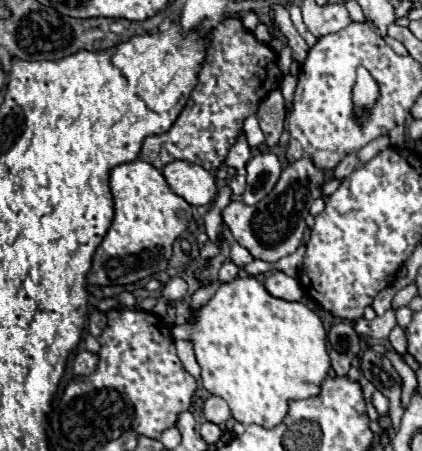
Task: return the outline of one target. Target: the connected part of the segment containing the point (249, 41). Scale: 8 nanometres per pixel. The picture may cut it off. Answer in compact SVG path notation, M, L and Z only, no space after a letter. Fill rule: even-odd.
M224 19L208 35L206 63L198 73L198 85L192 89L188 105L182 109L170 131L144 139L140 159L156 169L162 169L170 161L186 159L214 173L242 131L244 119L256 113L266 93L278 89L282 73L276 63L274 51L264 43L258 43L252 33L244 31L238 19Z

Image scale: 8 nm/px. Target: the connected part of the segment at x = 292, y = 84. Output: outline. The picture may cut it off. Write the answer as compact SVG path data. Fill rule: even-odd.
M288 74L282 80L280 89L285 100L285 107L287 112L289 108L292 106L297 82L297 78L291 74Z

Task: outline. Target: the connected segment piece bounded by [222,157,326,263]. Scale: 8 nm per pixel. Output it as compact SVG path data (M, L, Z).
M302 157L286 165L276 189L268 197L264 197L256 205L246 205L242 201L230 201L230 205L222 211L222 219L232 231L234 239L242 247L246 247L256 259L274 263L294 253L296 247L302 243L302 237L306 231L304 219L310 213L310 205L314 203L314 199L320 197L324 181L326 181L324 169L316 167L312 159Z

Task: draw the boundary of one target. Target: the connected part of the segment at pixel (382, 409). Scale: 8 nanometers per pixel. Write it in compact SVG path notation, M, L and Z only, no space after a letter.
M374 391L374 395L372 395L372 403L374 403L374 407L376 407L376 411L378 411L378 415L380 417L384 417L384 415L388 415L388 399L380 393L380 391Z

